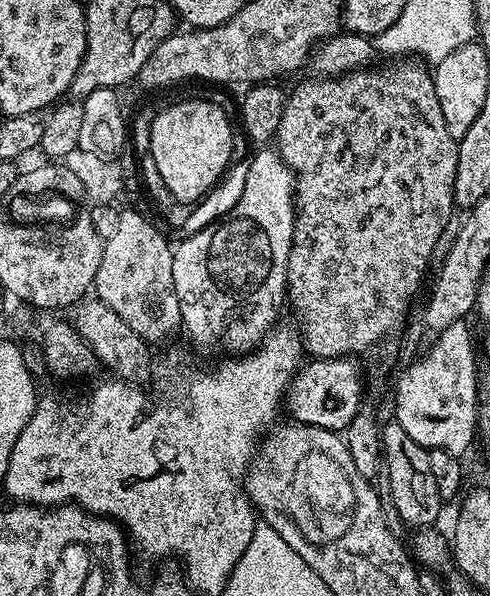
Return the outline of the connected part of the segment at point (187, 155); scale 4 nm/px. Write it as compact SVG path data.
M181 98L178 104L169 104L160 113L154 115L149 131L149 153L155 158L155 166L159 166L159 178L171 190L171 194L182 204L192 205L192 200L205 196L217 184L217 179L225 172L229 159L233 156L233 124L229 116L209 98Z

